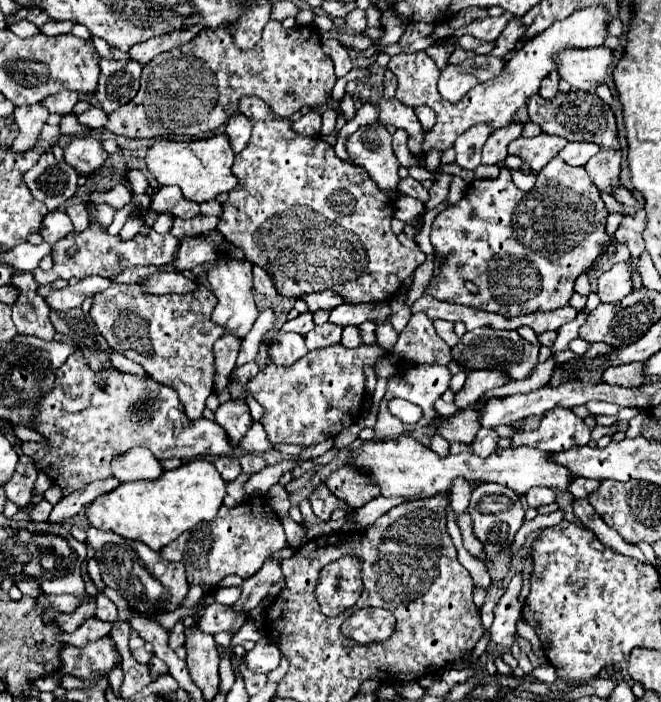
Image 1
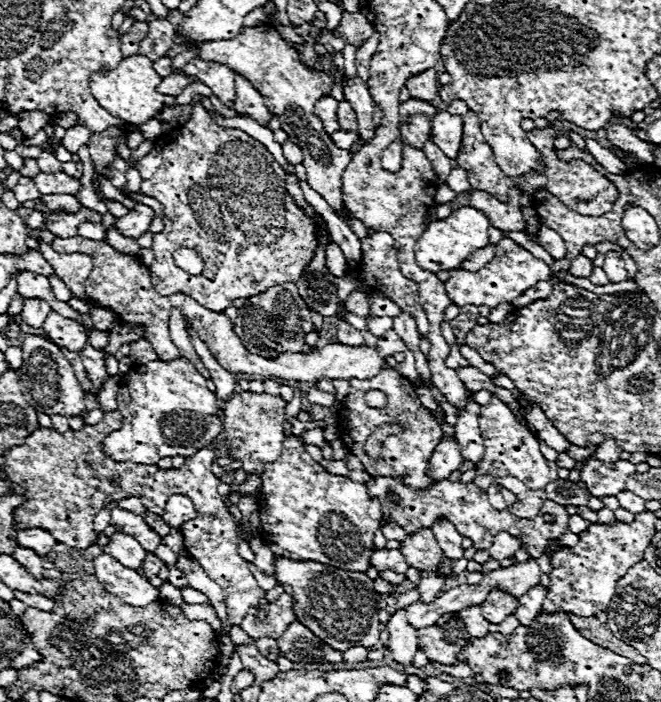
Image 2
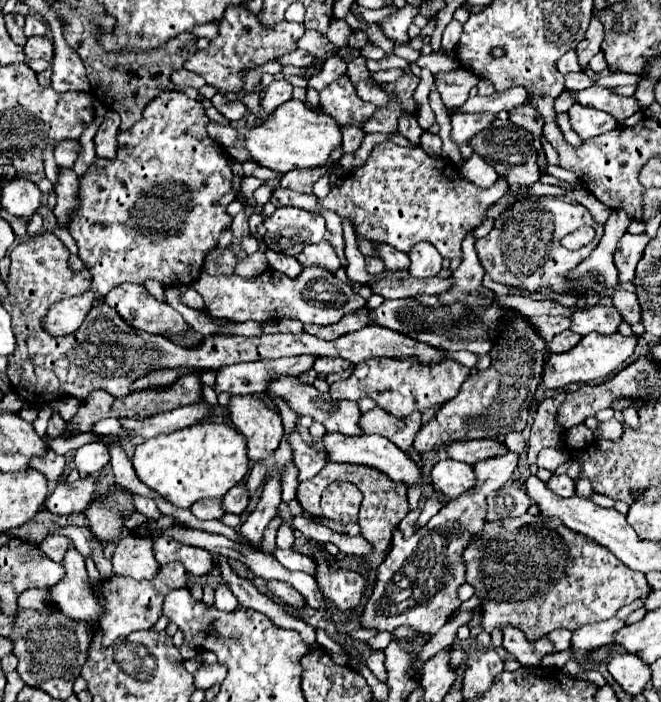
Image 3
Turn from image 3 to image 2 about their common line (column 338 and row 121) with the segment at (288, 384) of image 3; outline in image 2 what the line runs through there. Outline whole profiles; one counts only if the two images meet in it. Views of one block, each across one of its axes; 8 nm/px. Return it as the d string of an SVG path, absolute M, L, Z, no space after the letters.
M410 98L400 104L400 142L412 148L424 148L430 140L436 108L428 102Z

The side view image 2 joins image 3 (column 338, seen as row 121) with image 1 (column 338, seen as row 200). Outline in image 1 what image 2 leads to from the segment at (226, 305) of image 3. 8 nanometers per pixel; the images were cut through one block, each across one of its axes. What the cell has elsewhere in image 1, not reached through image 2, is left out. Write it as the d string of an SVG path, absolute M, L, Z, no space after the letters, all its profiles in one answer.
M326 322L322 326L314 326L312 332L308 332L308 336L306 336L306 346L310 350L318 350L318 348L338 344L340 334L342 334L342 328L336 324L330 324L330 322Z

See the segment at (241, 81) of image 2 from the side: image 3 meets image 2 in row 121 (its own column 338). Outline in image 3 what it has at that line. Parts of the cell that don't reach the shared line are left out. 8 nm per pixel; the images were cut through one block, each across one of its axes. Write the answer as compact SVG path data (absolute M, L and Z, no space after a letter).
M322 240L322 242L318 242L318 244L312 244L312 246L304 248L296 258L300 260L302 266L318 264L318 266L328 268L330 272L336 272L336 270L342 266L336 250L332 248L332 244L330 244L328 240Z

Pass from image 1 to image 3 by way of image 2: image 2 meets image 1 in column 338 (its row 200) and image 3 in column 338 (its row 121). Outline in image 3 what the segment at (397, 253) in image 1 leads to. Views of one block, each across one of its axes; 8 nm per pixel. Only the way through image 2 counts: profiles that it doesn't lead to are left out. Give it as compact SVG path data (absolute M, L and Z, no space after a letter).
M386 140L374 146L366 164L350 172L342 186L332 188L320 204L348 216L356 232L372 242L388 242L402 252L408 252L416 242L430 242L444 258L458 258L466 232L482 224L486 208L496 203L508 186L507 180L499 177L487 189L476 188L460 176L450 160L432 158L420 146L402 148Z

